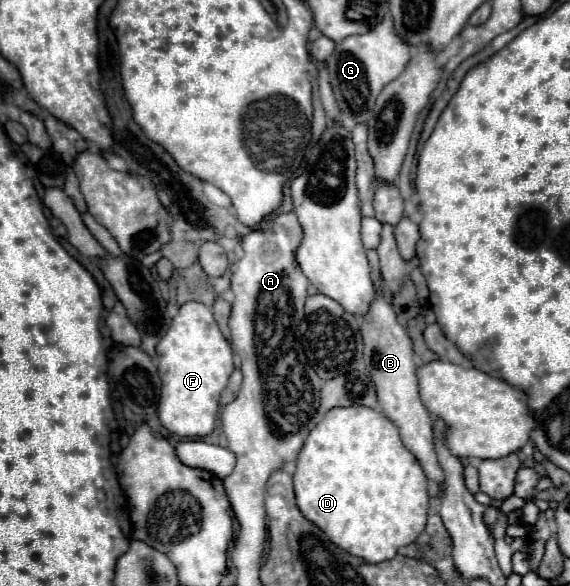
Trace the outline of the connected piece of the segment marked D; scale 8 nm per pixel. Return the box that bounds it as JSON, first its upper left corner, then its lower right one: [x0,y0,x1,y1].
[294,407,428,563]

